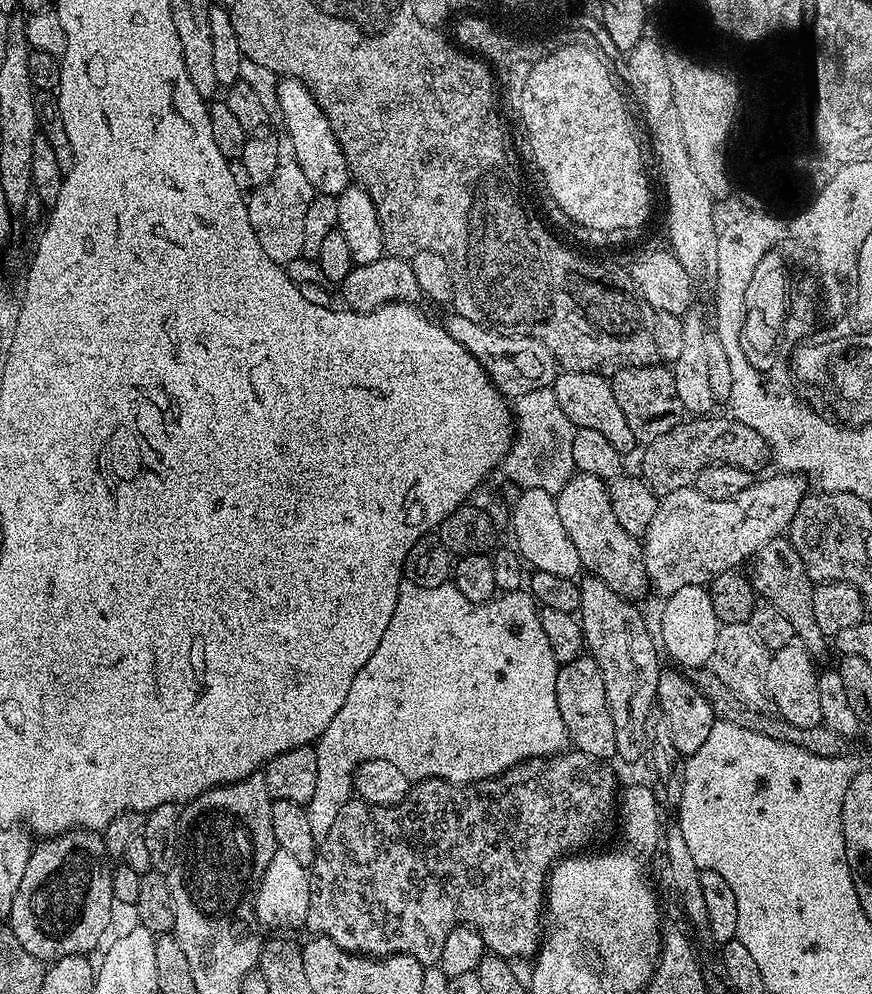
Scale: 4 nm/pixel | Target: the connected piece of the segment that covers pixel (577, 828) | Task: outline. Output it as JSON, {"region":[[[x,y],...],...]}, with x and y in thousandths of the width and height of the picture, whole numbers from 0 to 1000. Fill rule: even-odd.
{"region":[[[648,755],[639,757],[636,761],[611,763],[599,769],[591,769],[588,773],[580,774],[575,781],[567,781],[562,785],[548,785],[545,789],[513,789],[510,785],[483,785],[469,792],[468,801],[460,809],[433,811],[421,809],[412,803],[400,805],[388,815],[388,823],[383,823],[378,839],[374,839],[372,844],[366,846],[362,862],[356,870],[356,915],[352,937],[378,944],[378,948],[388,948],[392,956],[407,958],[411,962],[469,962],[487,972],[500,972],[507,964],[507,948],[511,948],[516,936],[536,932],[550,941],[556,955],[565,962],[573,962],[584,968],[593,968],[592,966],[599,965],[600,962],[614,963],[622,949],[622,919],[626,913],[628,878],[633,876],[634,869],[648,859],[669,854],[665,852],[670,849],[670,841],[678,839],[679,832],[682,829],[697,829],[702,825],[702,817],[704,821],[709,793],[706,797],[706,781],[697,772],[692,765],[682,765],[659,755]]]}

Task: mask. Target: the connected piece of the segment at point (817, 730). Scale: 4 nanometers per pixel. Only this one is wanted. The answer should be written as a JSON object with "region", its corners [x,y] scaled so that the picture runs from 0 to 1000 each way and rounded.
{"region":[[[817,671],[790,672],[787,679],[791,686],[796,686],[796,690],[800,690],[803,697],[817,707],[817,717],[820,718],[822,724],[842,726],[842,730],[851,730],[851,734],[865,734],[869,738],[878,738],[892,746],[901,746],[906,751],[929,755],[929,759],[938,759],[939,761],[969,760],[969,741],[956,738],[956,734],[946,732],[944,728],[932,732],[921,732],[901,726],[893,718],[870,716],[865,710],[851,706],[851,702],[846,702],[846,698],[842,698],[842,694],[837,694],[837,690],[833,690],[833,686],[828,686],[828,682],[823,682],[823,678],[819,678]]]}

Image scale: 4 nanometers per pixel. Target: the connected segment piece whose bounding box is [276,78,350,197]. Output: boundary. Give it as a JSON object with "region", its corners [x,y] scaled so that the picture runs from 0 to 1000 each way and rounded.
{"region":[[[334,78],[320,81],[317,89],[317,101],[326,112],[326,121],[330,125],[330,135],[335,139],[337,163],[356,179],[359,190],[374,197],[389,197],[401,187],[401,170],[399,156],[388,147],[388,139],[378,131],[378,123],[369,115],[369,111],[351,87]]]}

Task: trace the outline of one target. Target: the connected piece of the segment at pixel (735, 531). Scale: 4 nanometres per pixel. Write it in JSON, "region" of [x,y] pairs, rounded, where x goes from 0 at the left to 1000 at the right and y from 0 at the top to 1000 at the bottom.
{"region":[[[916,477],[889,478],[881,479],[877,483],[864,482],[862,487],[856,489],[856,493],[851,493],[851,497],[842,497],[842,501],[831,503],[810,501],[810,497],[802,495],[797,489],[779,491],[756,500],[757,508],[750,517],[750,525],[745,525],[743,536],[736,541],[736,550],[743,587],[750,596],[752,592],[757,602],[773,598],[773,594],[782,590],[815,589],[818,581],[823,577],[847,572],[862,562],[870,551],[878,549],[883,541],[896,538],[903,532],[924,498],[924,483]]]}

